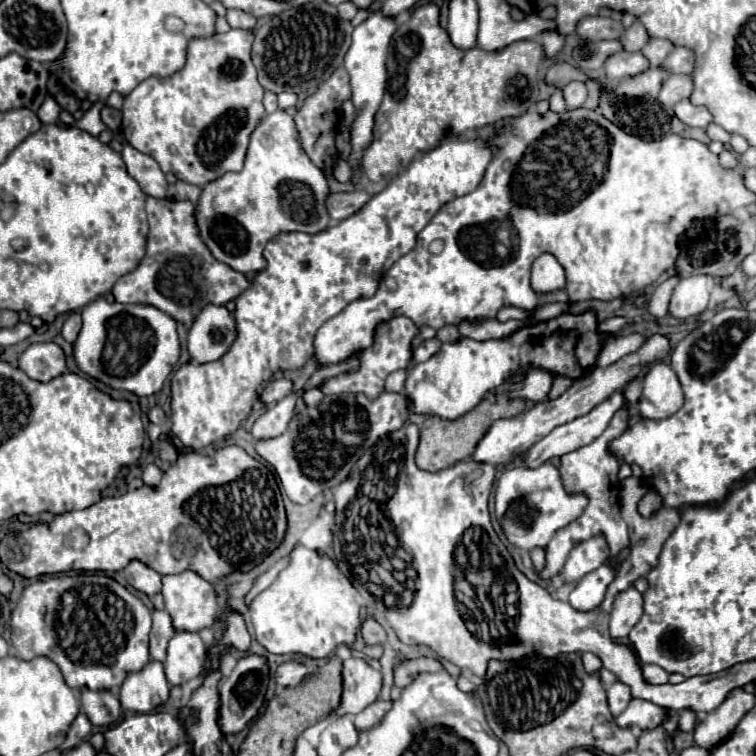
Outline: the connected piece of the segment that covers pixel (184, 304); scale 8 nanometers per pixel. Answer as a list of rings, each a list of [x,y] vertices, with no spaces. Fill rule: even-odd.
[[[147,197],[145,211],[147,211],[147,219],[149,219],[149,235],[147,235],[145,257],[139,261],[139,265],[137,265],[135,271],[125,273],[123,277],[117,279],[117,283],[115,283],[115,301],[117,303],[147,303],[147,305],[153,305],[153,307],[165,311],[167,315],[171,315],[175,321],[183,323],[185,329],[191,329],[195,317],[201,313],[201,309],[205,305],[209,305],[209,303],[213,303],[213,305],[227,305],[229,301],[235,301],[235,297],[249,287],[249,279],[245,275],[241,275],[241,273],[233,271],[231,267],[221,265],[217,259],[213,259],[211,253],[209,253],[209,249],[205,247],[205,243],[199,239],[197,207],[195,207],[195,203],[191,203],[191,201],[171,201],[171,199]],[[193,259],[197,259],[197,263],[201,267],[201,273],[199,273],[199,269],[197,269],[197,273],[193,273],[193,267],[195,267]],[[187,265],[191,267],[189,273],[187,271],[177,273],[177,269],[187,269]]]

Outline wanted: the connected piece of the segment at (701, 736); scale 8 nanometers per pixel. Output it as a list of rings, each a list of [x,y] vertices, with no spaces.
[[[735,689],[729,697],[707,715],[705,721],[695,727],[695,743],[703,749],[713,749],[723,743],[745,717],[745,713],[755,705],[755,695]]]

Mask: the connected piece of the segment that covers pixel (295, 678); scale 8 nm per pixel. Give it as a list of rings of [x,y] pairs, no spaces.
[[[287,661],[287,663],[277,667],[273,679],[281,687],[297,687],[305,675],[307,675],[307,667],[305,665],[295,663],[295,661]]]

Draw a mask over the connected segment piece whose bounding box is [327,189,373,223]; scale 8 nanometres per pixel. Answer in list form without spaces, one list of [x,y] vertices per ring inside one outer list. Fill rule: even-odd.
[[[349,191],[349,193],[333,193],[329,195],[329,201],[327,201],[327,209],[329,209],[329,215],[333,217],[335,223],[355,215],[373,195],[369,195],[367,191]]]

